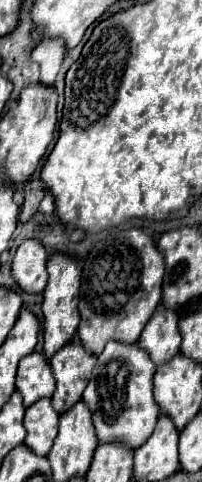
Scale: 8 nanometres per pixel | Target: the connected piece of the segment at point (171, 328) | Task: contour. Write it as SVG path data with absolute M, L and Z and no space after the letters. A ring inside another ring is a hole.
M159 304L153 312L153 318L145 324L139 346L149 352L151 360L159 366L169 362L181 346L181 334L179 334L179 316L175 310L167 310L163 304Z

